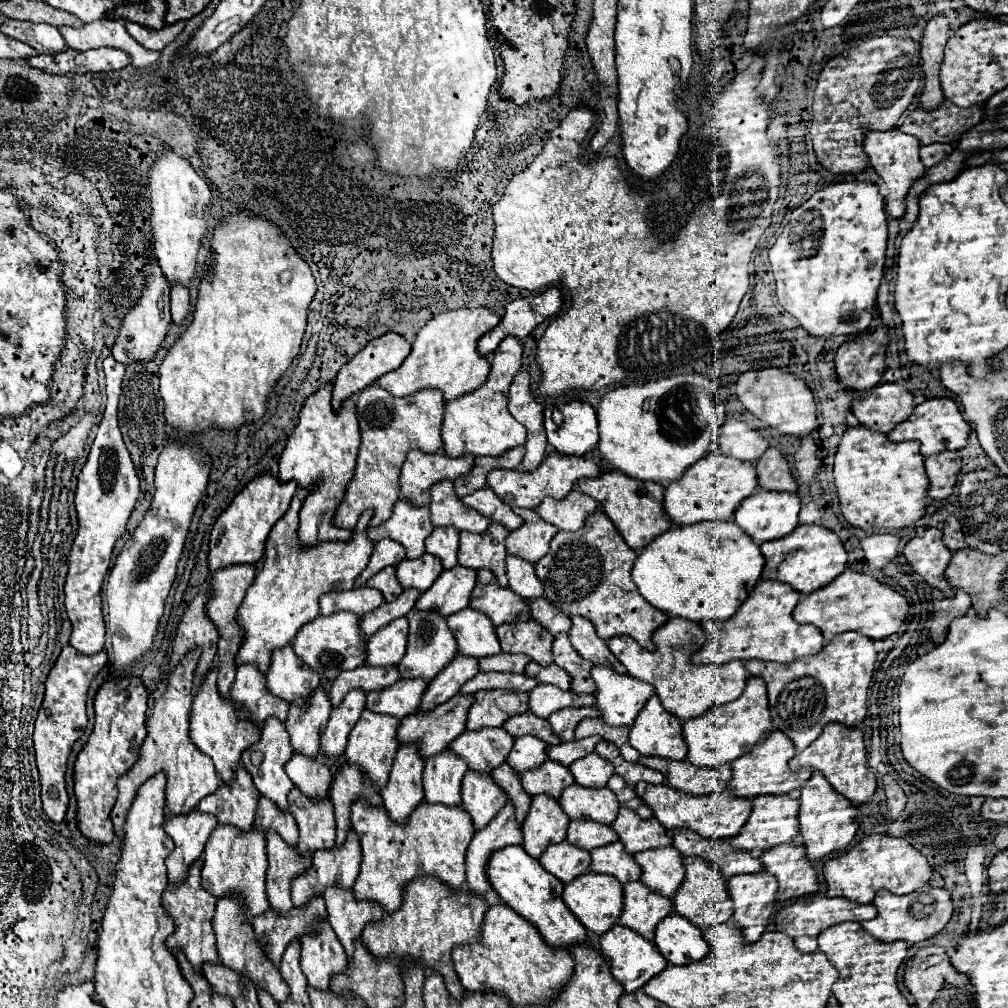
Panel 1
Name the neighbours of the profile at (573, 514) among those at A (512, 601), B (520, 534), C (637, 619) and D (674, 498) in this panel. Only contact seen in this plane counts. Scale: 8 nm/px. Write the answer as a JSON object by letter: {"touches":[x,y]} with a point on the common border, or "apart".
{"A":"apart","B":{"touches":[546,520]},"C":{"touches":[583,525]},"D":"apart"}

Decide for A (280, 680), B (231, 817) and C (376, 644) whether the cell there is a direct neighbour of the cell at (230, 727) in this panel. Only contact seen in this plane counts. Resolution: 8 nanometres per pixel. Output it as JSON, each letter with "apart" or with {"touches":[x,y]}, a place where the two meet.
{"A":"apart","B":{"touches":[233,779]},"C":"apart"}

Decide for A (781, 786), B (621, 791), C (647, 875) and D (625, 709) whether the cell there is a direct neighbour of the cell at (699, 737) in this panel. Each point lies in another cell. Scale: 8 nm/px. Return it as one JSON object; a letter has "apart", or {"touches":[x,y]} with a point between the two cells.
{"A":{"touches":[752,748]},"B":"apart","C":"apart","D":"apart"}

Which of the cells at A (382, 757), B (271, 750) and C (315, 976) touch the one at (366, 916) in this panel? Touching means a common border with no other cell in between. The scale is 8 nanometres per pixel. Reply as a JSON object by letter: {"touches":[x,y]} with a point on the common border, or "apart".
{"A":"apart","B":"apart","C":{"touches":[339,940]}}

